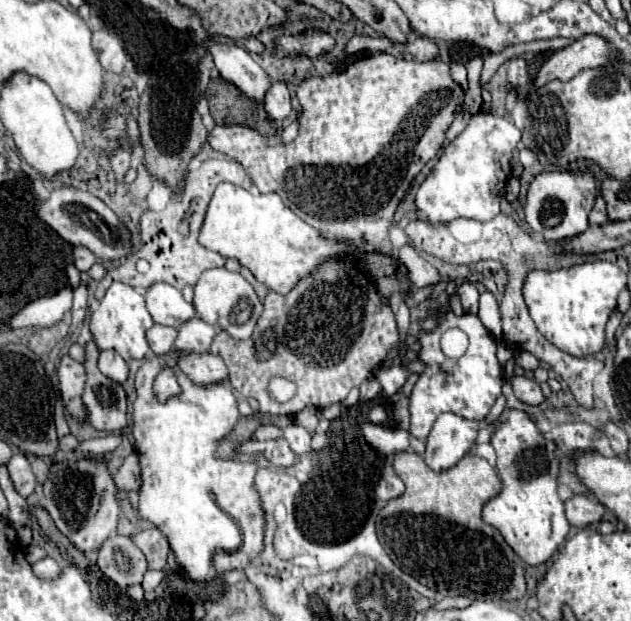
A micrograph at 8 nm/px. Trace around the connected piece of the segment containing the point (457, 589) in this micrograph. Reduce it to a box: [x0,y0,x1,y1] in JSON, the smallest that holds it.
[377,451,525,603]

